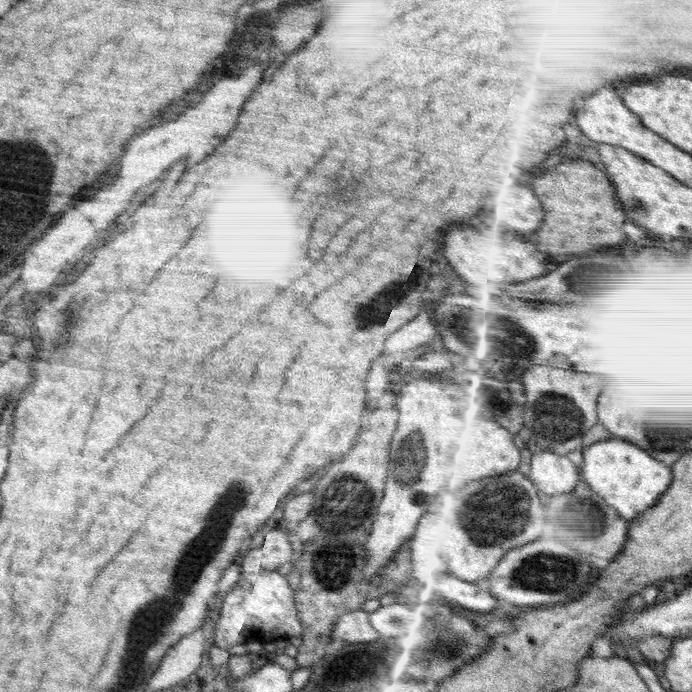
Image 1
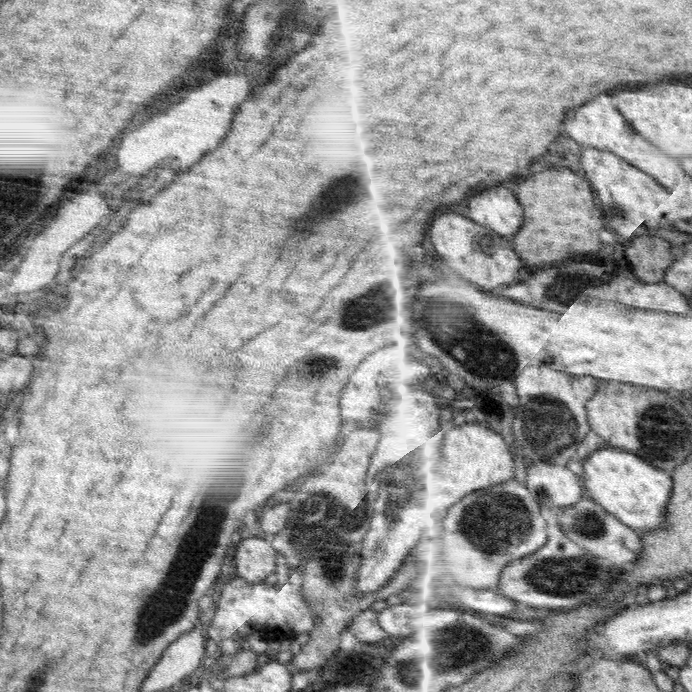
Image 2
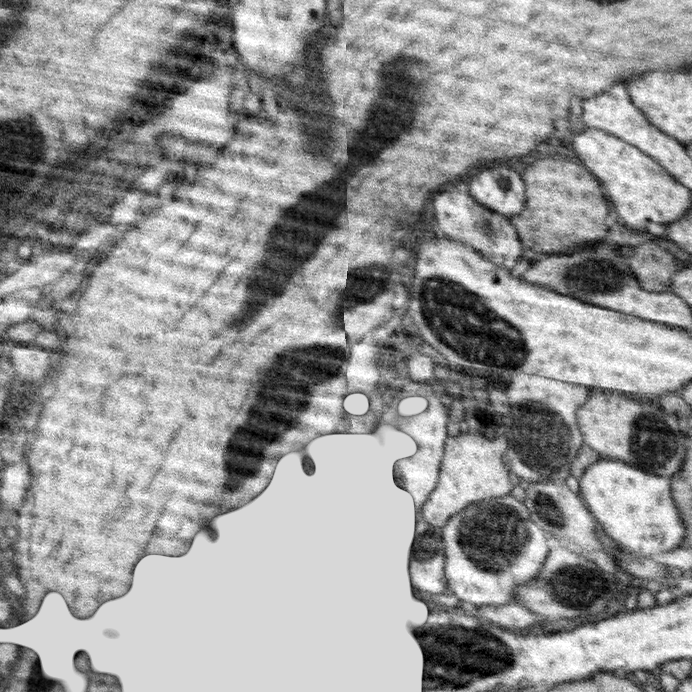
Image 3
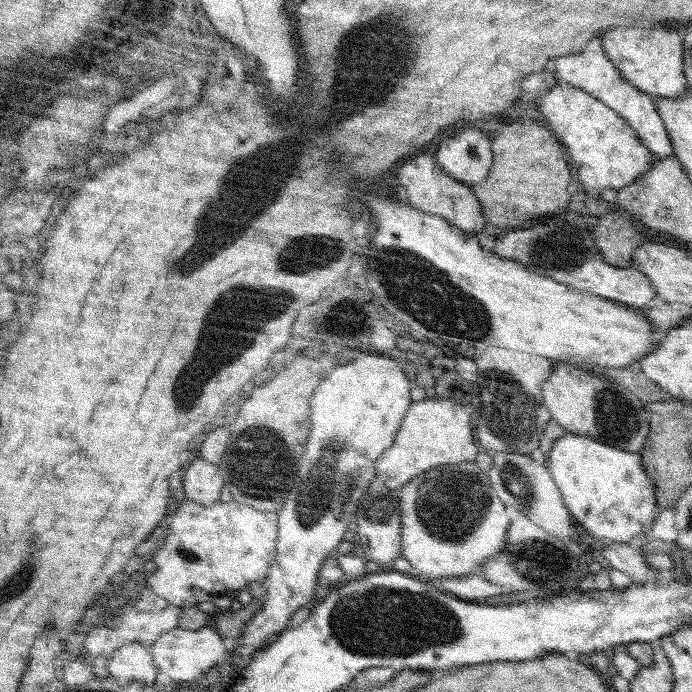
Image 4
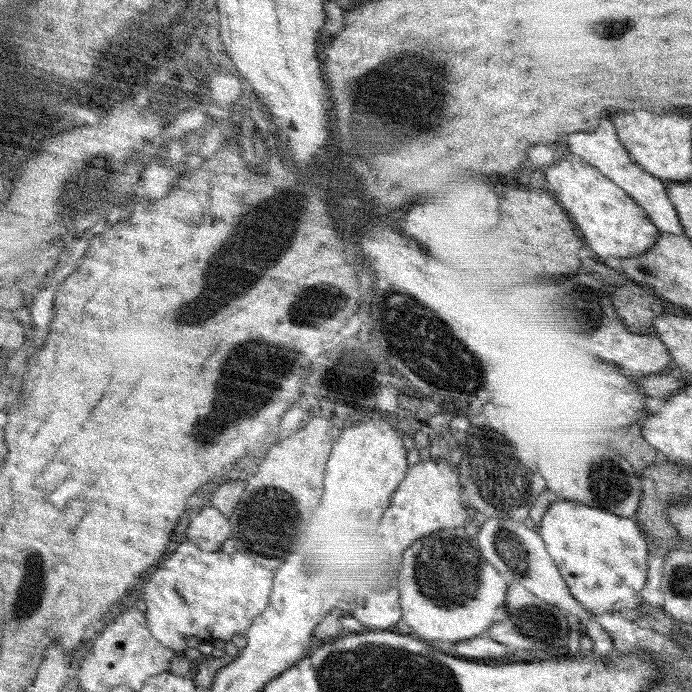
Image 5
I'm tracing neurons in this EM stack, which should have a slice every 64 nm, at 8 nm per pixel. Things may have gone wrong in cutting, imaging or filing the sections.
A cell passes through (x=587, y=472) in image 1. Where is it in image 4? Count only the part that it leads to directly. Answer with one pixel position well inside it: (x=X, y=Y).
(x=610, y=492)

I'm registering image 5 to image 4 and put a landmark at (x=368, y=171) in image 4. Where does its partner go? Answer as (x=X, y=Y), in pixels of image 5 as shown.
(x=380, y=218)

